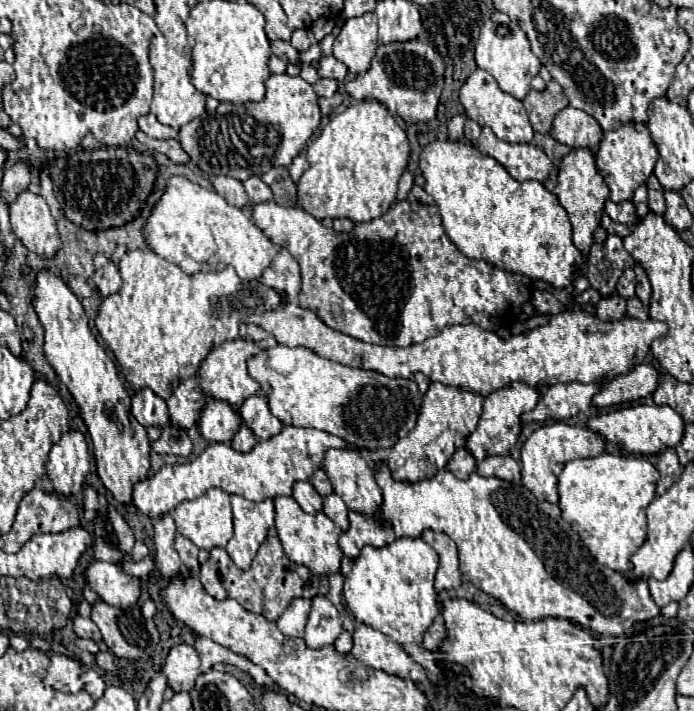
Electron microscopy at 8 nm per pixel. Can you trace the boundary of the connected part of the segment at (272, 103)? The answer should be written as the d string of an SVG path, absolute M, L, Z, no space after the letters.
M272 74L266 80L266 96L262 102L248 102L248 104L220 102L214 114L210 116L204 114L182 126L178 140L184 152L192 158L192 164L196 164L202 172L224 174L236 180L244 180L250 176L260 176L268 172L272 166L290 166L294 156L300 154L300 150L306 146L308 138L318 126L320 126L320 108L314 88L300 76Z

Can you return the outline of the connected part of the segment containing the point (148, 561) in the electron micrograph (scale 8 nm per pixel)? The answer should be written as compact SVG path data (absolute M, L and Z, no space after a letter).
M146 556L146 558L140 560L140 562L128 562L128 560L122 560L122 562L118 562L118 566L120 566L122 572L126 572L126 574L142 578L142 576L150 574L150 570L152 570L152 560L154 560L152 556Z

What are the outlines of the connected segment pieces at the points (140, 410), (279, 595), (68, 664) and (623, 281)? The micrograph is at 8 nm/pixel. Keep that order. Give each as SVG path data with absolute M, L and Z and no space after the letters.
M148 388L142 390L142 392L136 392L132 396L132 414L142 426L164 428L170 422L166 402Z
M272 534L262 542L260 550L248 570L236 568L224 548L212 548L210 560L206 564L202 564L200 582L206 588L206 592L218 600L234 598L246 610L250 610L254 614L262 614L266 620L278 620L278 616L284 612L284 606L288 606L288 602L294 596L302 596L302 578L298 576L296 568L298 568L298 564L286 558L278 536Z
M52 654L50 656L50 666L46 668L44 682L50 684L54 690L62 692L78 692L84 688L84 682L80 680L82 666L62 654Z
M628 268L628 270L624 270L624 274L618 280L618 286L616 286L618 296L632 298L634 296L634 288L636 288L636 276L634 276L634 270Z

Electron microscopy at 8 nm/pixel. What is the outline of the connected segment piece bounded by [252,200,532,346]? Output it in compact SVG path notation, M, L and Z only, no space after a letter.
M276 202L252 204L254 224L278 246L286 248L302 270L302 290L298 304L316 310L320 320L352 338L384 346L410 346L436 336L448 324L476 324L482 330L496 332L514 324L522 306L532 296L532 280L524 274L512 274L490 266L484 260L464 256L444 234L436 206L420 202L398 202L376 220L356 224L352 232L336 232L322 226L302 208L284 208Z

